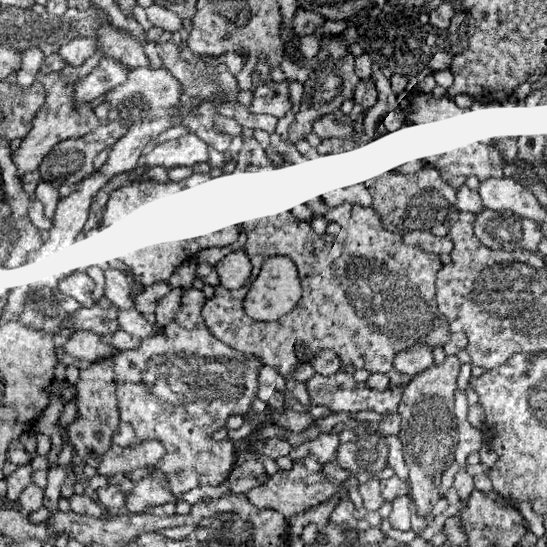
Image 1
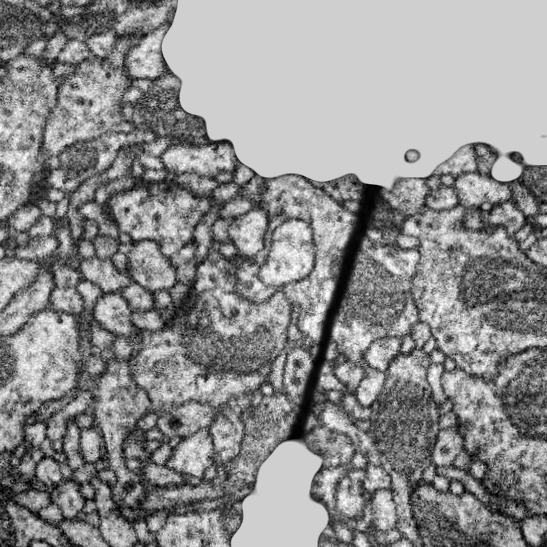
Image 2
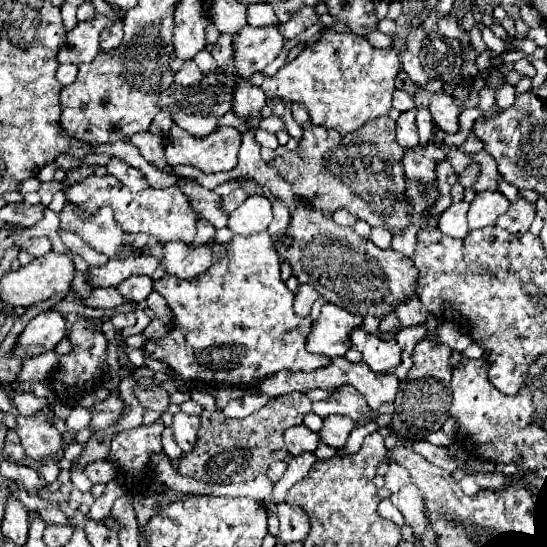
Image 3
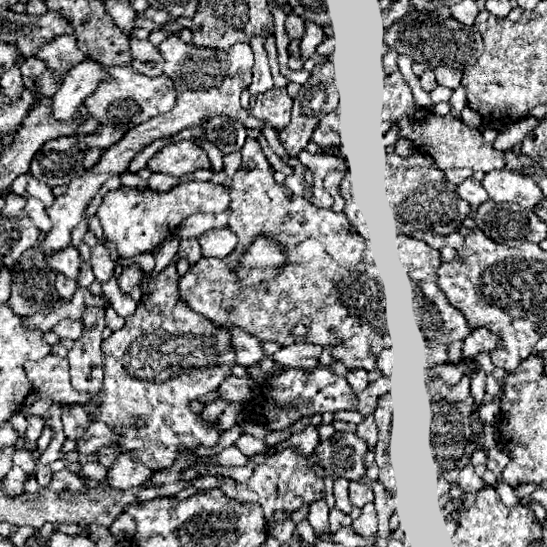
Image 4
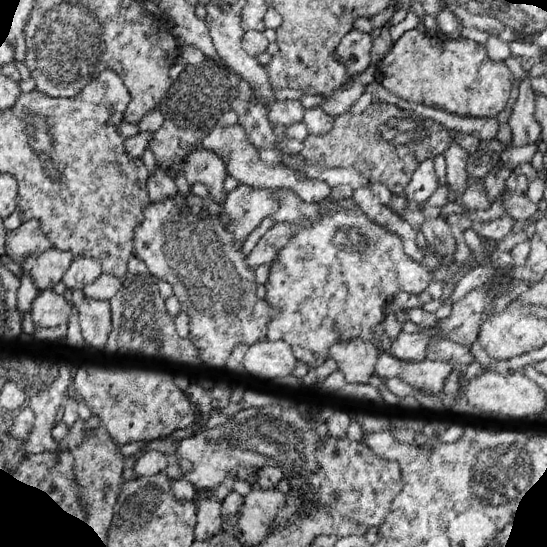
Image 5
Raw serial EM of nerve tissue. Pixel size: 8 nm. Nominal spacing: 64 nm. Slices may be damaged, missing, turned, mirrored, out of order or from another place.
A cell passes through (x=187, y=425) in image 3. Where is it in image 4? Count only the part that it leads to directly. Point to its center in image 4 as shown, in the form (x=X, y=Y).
(x=124, y=475)

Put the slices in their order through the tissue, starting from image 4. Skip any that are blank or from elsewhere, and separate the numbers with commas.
4, 1, 2, 5, 3

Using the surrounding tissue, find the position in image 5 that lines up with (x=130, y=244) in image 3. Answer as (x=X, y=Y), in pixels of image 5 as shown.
(x=388, y=390)

